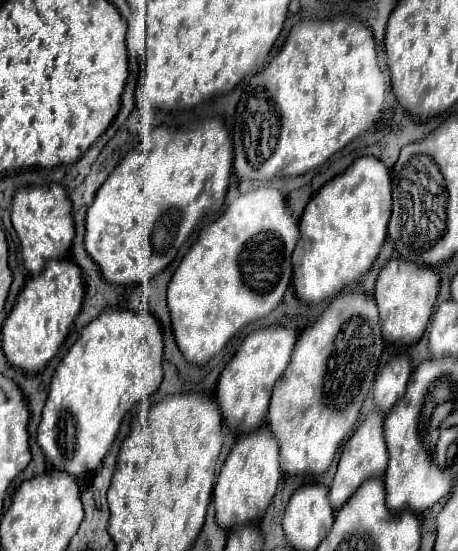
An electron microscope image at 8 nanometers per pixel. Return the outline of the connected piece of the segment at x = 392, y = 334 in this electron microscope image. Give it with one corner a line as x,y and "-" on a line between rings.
391,259
377,277
375,301
387,343
415,345
427,329
435,299
439,293
439,275
431,267
417,267
405,259

